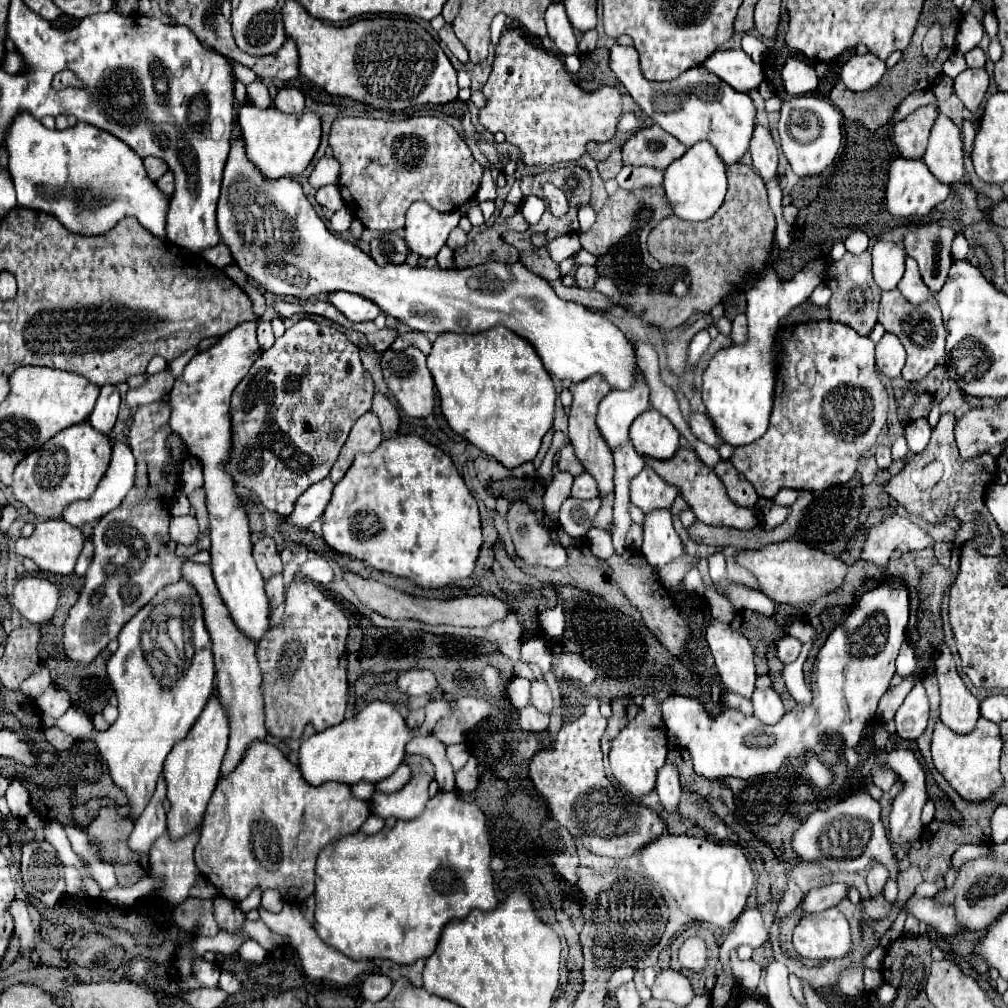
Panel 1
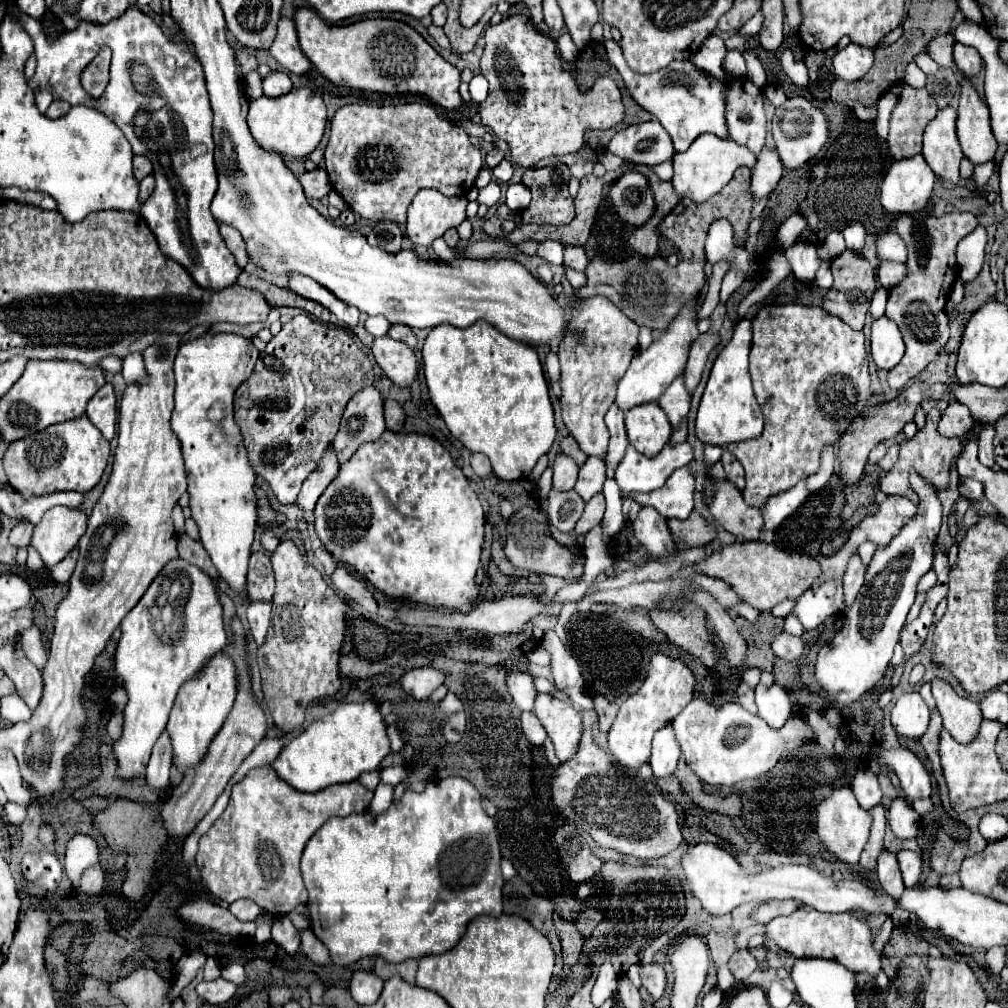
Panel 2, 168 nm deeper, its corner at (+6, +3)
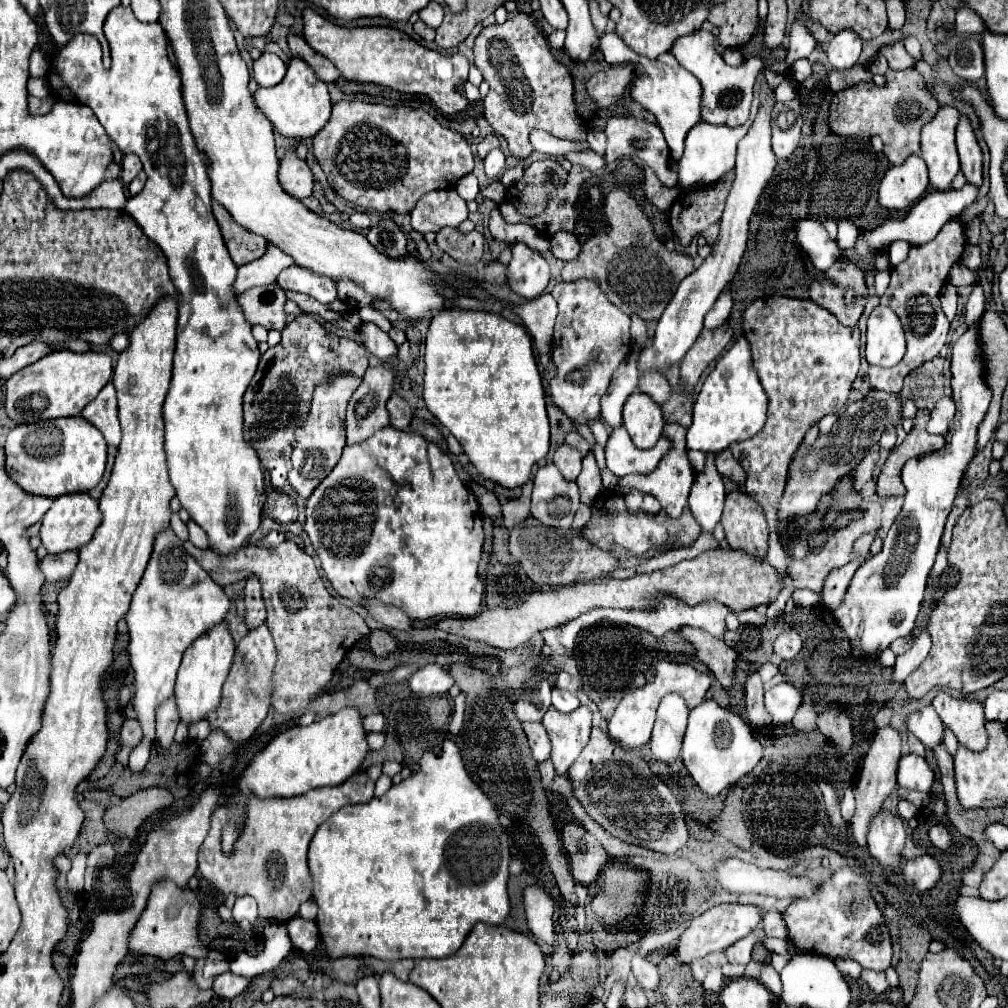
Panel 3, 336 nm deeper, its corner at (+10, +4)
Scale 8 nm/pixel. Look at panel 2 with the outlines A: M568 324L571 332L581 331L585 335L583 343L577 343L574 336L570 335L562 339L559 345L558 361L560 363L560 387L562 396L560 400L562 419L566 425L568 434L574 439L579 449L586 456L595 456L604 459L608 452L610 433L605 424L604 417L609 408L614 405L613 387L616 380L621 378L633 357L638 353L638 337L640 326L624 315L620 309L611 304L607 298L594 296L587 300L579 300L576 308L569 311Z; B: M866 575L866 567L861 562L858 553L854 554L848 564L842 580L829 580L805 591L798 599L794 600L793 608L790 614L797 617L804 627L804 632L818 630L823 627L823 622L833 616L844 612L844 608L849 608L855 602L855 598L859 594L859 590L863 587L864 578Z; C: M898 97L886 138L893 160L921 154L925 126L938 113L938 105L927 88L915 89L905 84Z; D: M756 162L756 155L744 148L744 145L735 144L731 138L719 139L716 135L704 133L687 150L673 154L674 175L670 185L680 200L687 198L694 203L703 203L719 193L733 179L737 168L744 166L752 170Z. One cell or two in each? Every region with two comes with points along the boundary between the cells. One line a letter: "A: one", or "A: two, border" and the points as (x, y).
A: one
B: two, border (842, 580), (843, 594), (844, 607)
C: one
D: one

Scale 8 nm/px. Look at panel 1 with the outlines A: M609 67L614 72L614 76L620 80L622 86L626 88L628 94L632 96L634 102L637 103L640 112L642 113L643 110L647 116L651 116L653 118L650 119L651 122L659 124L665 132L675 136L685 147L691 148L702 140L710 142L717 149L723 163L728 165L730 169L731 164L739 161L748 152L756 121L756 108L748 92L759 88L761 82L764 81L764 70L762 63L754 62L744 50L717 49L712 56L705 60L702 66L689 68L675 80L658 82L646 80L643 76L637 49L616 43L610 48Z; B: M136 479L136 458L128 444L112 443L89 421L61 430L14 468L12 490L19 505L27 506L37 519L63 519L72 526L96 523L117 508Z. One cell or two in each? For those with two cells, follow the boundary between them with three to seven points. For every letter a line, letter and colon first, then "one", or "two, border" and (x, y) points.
A: two, border (702, 66), (704, 65), (713, 74), (738, 91), (747, 93)
B: two, border (112, 443), (110, 462), (94, 491), (88, 498), (72, 501), (60, 513), (61, 518)

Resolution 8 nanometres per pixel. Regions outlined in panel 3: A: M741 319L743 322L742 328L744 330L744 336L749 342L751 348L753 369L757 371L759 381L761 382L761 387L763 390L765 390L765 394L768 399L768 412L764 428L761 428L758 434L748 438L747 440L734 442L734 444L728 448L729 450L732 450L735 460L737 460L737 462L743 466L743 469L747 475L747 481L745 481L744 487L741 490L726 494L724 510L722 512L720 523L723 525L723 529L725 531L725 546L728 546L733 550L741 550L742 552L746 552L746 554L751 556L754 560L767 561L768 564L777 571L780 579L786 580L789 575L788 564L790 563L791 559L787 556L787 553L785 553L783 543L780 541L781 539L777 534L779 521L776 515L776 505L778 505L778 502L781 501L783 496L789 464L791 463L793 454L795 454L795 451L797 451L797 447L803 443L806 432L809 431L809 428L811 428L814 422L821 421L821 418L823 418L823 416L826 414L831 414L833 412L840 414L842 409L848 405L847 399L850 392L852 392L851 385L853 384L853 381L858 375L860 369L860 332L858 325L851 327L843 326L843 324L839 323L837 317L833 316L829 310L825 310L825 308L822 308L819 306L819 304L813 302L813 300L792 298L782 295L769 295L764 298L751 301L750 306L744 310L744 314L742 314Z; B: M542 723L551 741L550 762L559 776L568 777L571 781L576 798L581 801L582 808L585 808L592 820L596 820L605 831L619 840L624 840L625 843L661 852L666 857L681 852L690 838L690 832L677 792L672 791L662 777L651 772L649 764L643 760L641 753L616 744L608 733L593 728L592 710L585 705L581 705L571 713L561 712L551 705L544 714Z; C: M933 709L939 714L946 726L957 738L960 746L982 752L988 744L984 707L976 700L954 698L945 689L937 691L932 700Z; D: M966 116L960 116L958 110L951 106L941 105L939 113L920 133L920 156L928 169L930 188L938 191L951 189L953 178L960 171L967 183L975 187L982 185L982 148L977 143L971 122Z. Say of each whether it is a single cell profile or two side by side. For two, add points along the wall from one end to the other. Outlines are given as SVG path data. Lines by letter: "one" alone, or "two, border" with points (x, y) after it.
A: two, border (741, 489), (764, 512), (769, 528), (766, 560)
B: two, border (593, 728), (584, 748), (568, 768), (568, 776)
C: one
D: two, border (960, 116), (955, 128), (955, 147), (960, 170)

